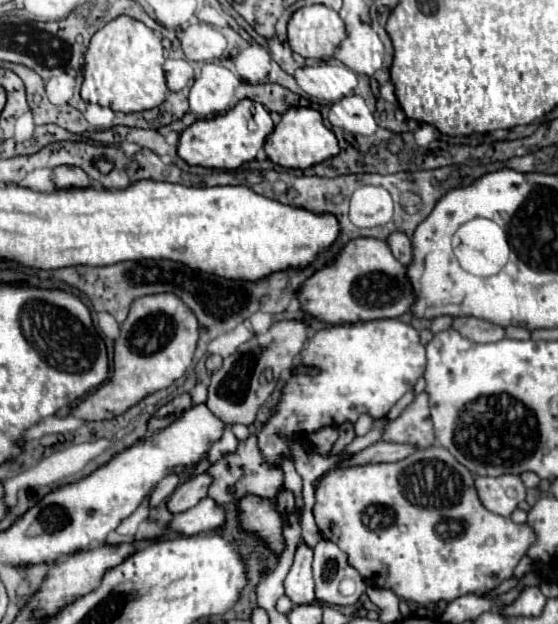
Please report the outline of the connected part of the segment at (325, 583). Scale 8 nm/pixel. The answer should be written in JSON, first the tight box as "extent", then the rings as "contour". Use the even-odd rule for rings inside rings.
{"extent":[313,539,367,605],"contour":[[[321,539],[317,545],[315,545],[315,561],[313,561],[313,577],[315,577],[315,585],[317,585],[317,599],[323,601],[323,603],[329,603],[329,605],[353,605],[355,601],[359,601],[359,597],[365,593],[367,589],[367,583],[363,581],[363,577],[347,563],[347,553],[341,551],[335,543],[331,543],[329,539]],[[341,581],[355,581],[355,591],[351,595],[343,595],[341,593],[341,587],[339,583]]]}

